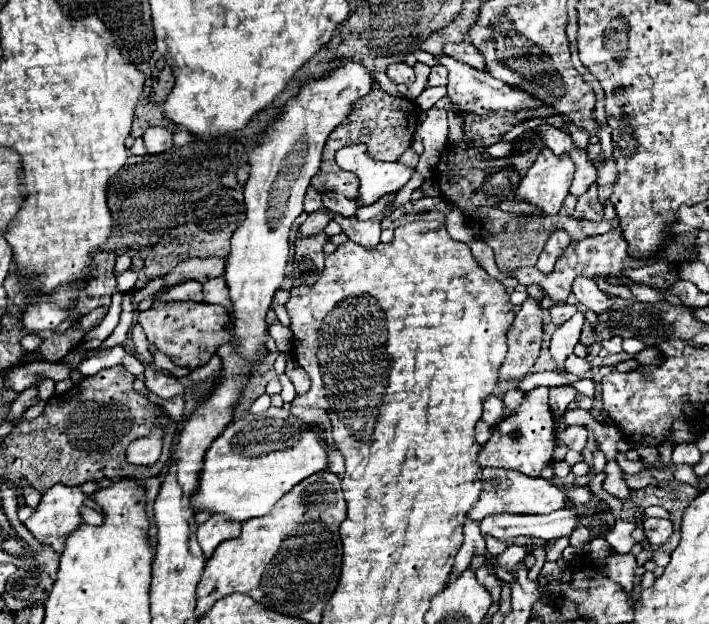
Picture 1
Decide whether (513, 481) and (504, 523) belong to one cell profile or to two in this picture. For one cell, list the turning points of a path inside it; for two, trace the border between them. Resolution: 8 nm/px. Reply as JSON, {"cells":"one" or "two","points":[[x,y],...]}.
{"cells":"two","points":[[478,522],[482,520],[482,518],[485,518],[486,516],[496,514],[546,515],[551,514],[556,510],[561,510],[562,508],[567,507]]}

